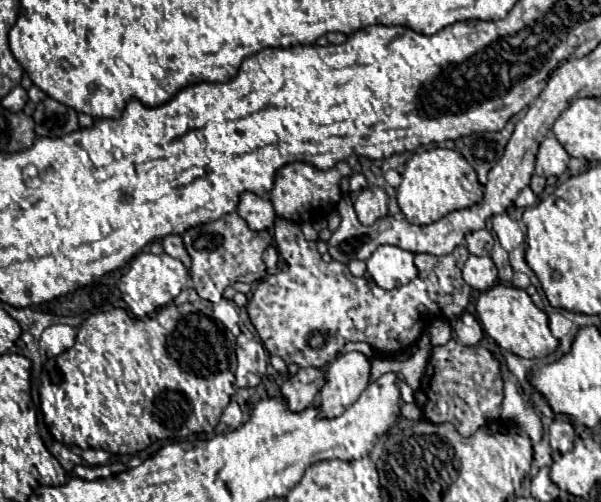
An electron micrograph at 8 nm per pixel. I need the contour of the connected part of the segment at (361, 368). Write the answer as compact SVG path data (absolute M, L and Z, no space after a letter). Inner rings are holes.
M346 353L326 367L326 381L320 389L318 417L338 417L368 387L368 359L362 353Z

